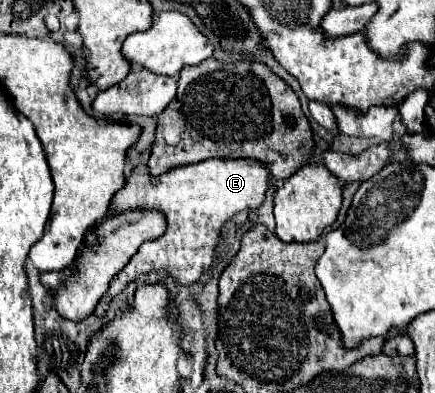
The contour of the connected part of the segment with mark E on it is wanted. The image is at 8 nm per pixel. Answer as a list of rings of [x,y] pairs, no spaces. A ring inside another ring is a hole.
[[[208,158],[190,166],[178,166],[166,174],[162,174],[160,178],[152,178],[148,174],[148,166],[138,166],[132,176],[126,180],[126,186],[122,190],[116,192],[114,200],[112,200],[112,208],[110,214],[118,214],[118,212],[126,212],[126,210],[134,210],[134,208],[156,208],[162,210],[166,214],[168,220],[168,230],[162,238],[154,240],[154,242],[144,242],[140,246],[140,250],[132,256],[132,260],[122,268],[122,272],[110,282],[108,292],[104,294],[104,298],[100,300],[100,304],[96,306],[96,314],[104,316],[110,300],[120,294],[126,284],[130,280],[136,280],[138,274],[146,274],[146,272],[168,272],[172,274],[180,284],[192,284],[196,280],[200,280],[202,272],[212,270],[214,262],[216,262],[216,244],[220,240],[220,228],[226,220],[230,220],[234,214],[242,212],[242,210],[256,210],[266,196],[266,190],[270,188],[270,170],[266,170],[266,166],[262,166],[262,162],[258,162],[256,158]]]

